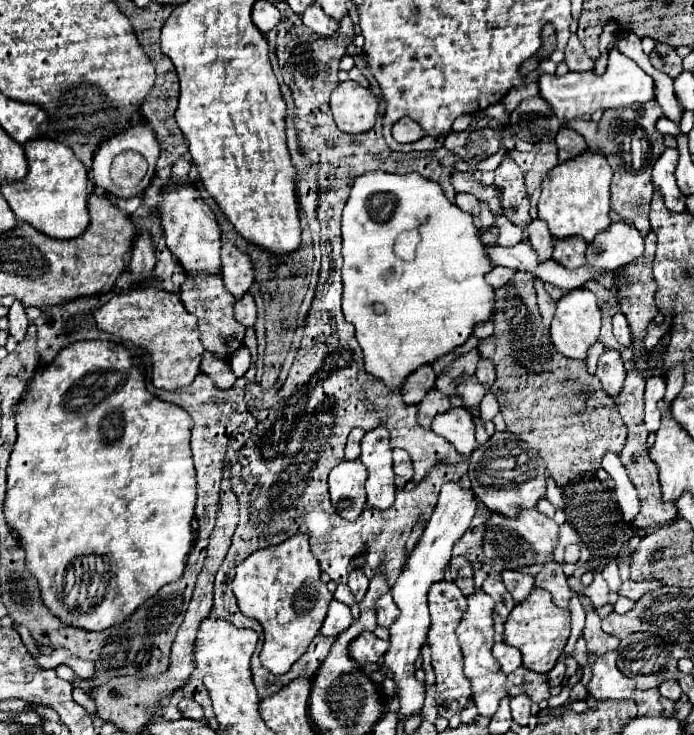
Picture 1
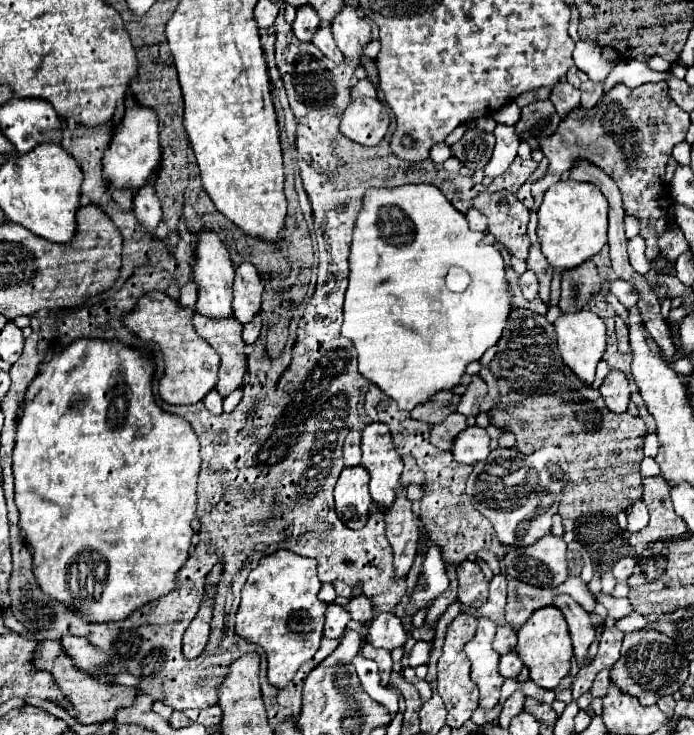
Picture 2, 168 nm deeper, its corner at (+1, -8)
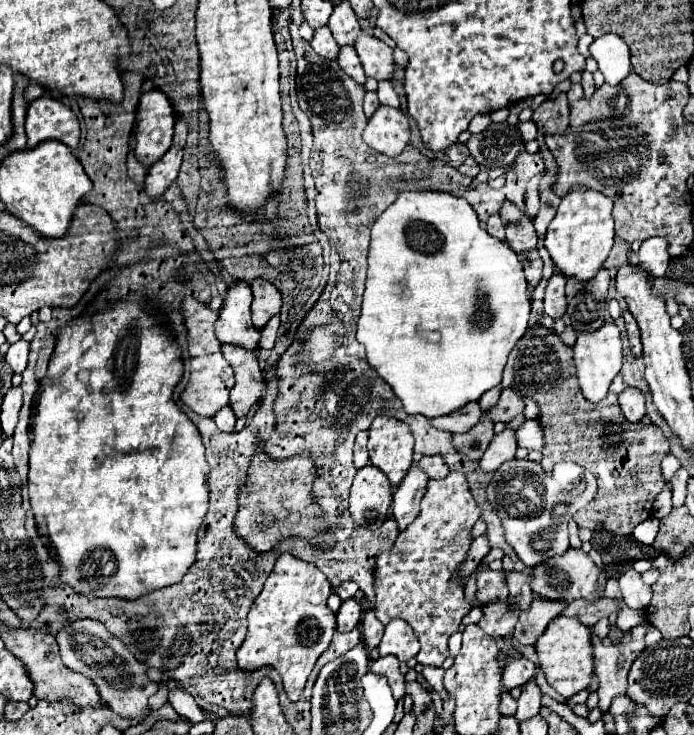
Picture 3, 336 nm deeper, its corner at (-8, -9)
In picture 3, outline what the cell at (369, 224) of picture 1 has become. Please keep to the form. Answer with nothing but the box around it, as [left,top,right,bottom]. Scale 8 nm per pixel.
[357,190,531,418]

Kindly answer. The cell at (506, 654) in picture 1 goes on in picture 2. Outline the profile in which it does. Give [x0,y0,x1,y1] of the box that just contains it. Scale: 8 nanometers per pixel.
[500,651,524,679]

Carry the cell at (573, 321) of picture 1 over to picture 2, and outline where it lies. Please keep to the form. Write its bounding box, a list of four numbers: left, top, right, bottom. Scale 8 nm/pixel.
[556,309,606,385]

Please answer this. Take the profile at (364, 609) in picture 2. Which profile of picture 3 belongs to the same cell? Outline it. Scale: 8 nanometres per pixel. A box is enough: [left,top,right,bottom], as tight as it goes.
[363,610,383,650]

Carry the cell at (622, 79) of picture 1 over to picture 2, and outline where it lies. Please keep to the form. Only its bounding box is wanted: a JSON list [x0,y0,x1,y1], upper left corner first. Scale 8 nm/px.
[550,83,580,117]

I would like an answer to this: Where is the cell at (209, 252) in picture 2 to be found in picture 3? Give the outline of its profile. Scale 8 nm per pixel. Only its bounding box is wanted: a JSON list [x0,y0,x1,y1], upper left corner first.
[215,280,259,348]

